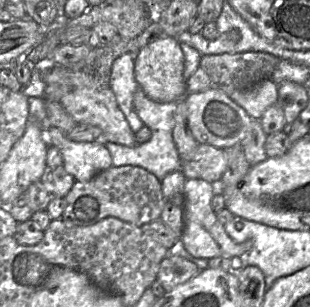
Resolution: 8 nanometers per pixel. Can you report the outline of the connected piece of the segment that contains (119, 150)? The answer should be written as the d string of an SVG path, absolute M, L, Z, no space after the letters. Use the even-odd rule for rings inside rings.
M138 88L133 98L134 110L144 125L150 129L151 137L148 141L132 147L106 142L105 146L111 155L113 166L139 166L154 174L160 181L171 172L182 171L182 162L172 135L176 105L177 102L156 102L150 99L142 89Z

